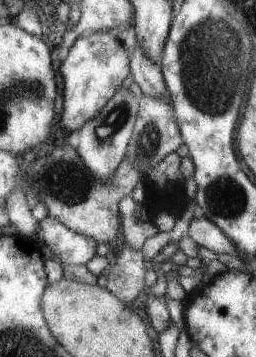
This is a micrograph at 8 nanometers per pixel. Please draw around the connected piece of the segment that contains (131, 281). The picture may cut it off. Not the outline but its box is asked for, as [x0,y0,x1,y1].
[105,241,146,303]

